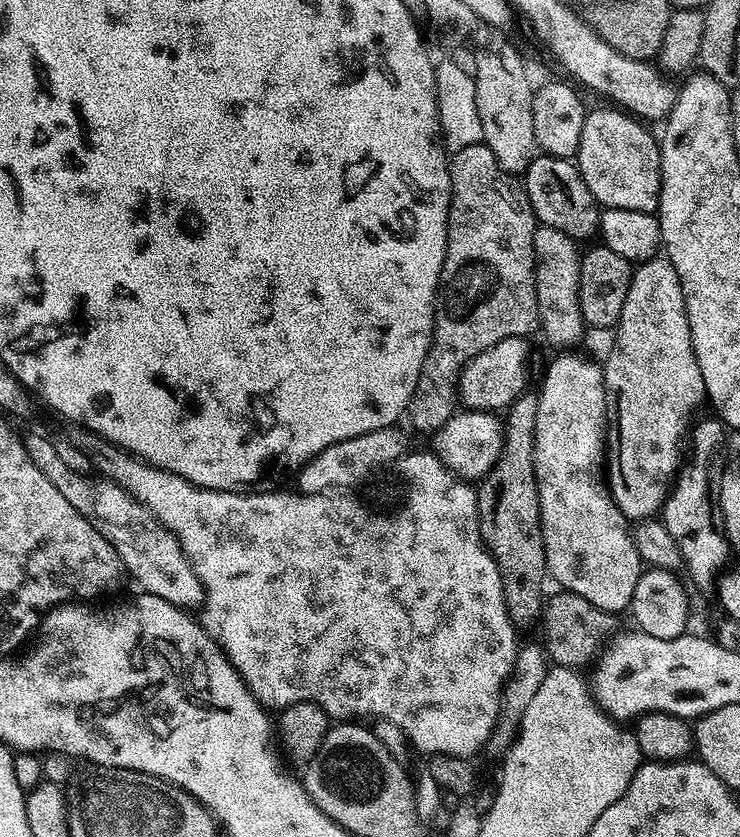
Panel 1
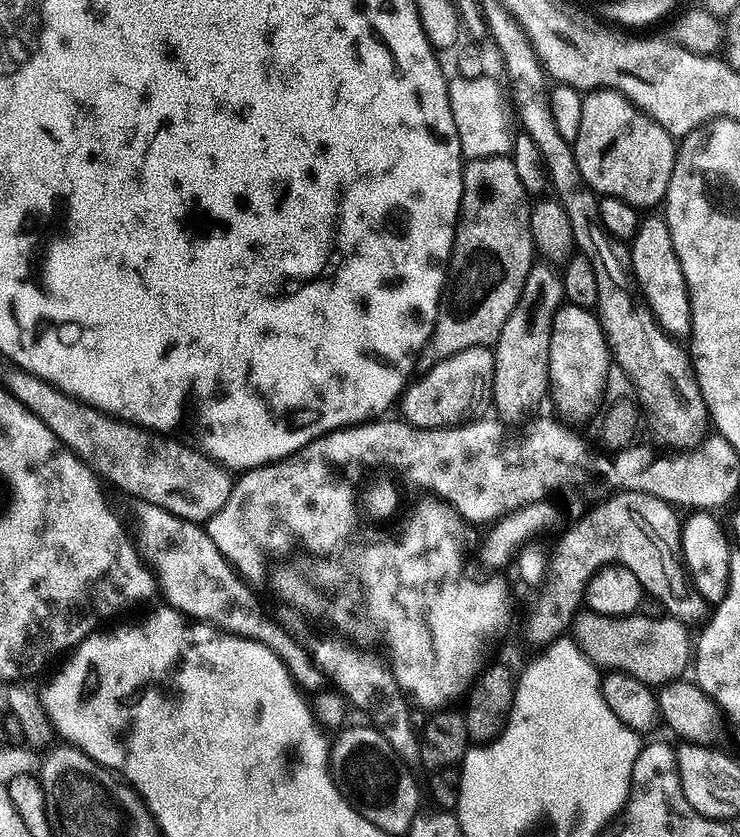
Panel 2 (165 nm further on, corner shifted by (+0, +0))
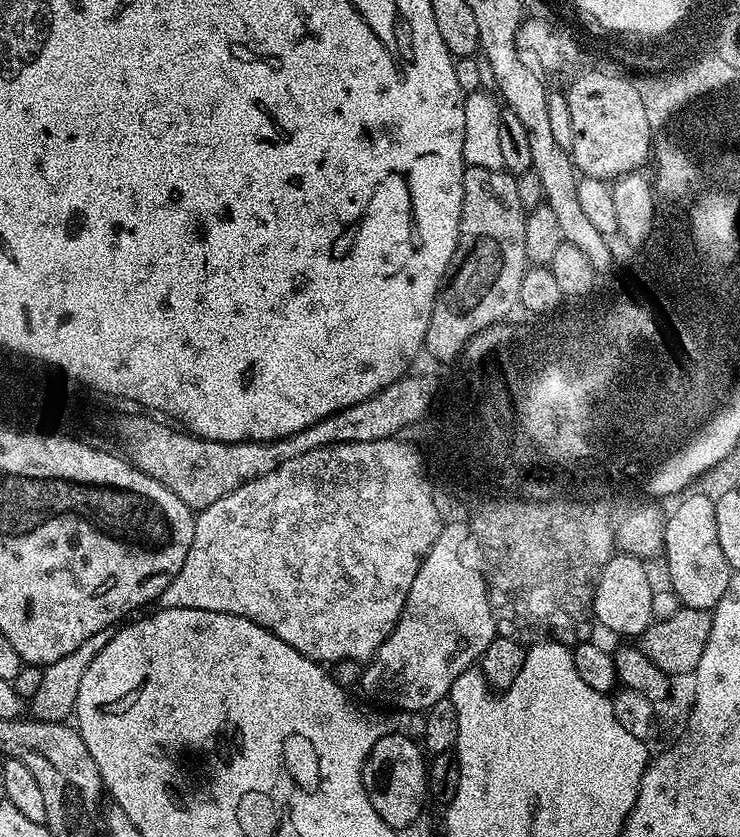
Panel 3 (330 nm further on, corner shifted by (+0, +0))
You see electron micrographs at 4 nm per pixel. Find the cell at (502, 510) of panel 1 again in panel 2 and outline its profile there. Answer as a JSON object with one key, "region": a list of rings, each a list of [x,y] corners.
{"region":[[[533,263],[522,286],[522,294],[510,318],[506,318],[506,326],[502,326],[502,334],[498,334],[494,345],[491,407],[505,425],[522,423],[543,400],[545,403],[549,399],[548,363],[552,319],[563,300],[561,273],[549,263]]]}

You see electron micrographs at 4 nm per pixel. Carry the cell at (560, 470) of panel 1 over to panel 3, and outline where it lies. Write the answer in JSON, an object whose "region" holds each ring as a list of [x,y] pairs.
{"region":[[[613,554],[600,569],[595,582],[592,600],[592,615],[595,623],[617,632],[620,636],[639,638],[653,623],[652,616],[652,580],[644,569],[645,561],[638,556]]]}

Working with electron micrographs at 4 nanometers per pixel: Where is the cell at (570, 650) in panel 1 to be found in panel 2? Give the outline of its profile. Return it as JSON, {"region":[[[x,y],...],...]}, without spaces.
{"region":[[[580,610],[575,613],[570,636],[597,669],[625,672],[638,678],[638,682],[653,686],[663,686],[681,679],[687,668],[689,671],[694,656],[694,640],[691,635],[688,637],[689,625],[667,614],[660,614],[657,620],[652,616],[640,615],[607,616]]]}

